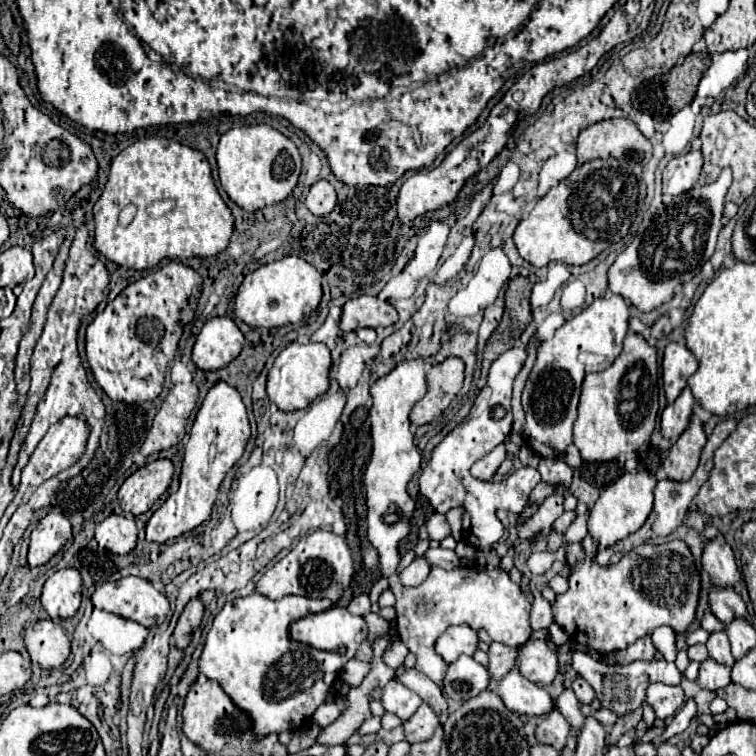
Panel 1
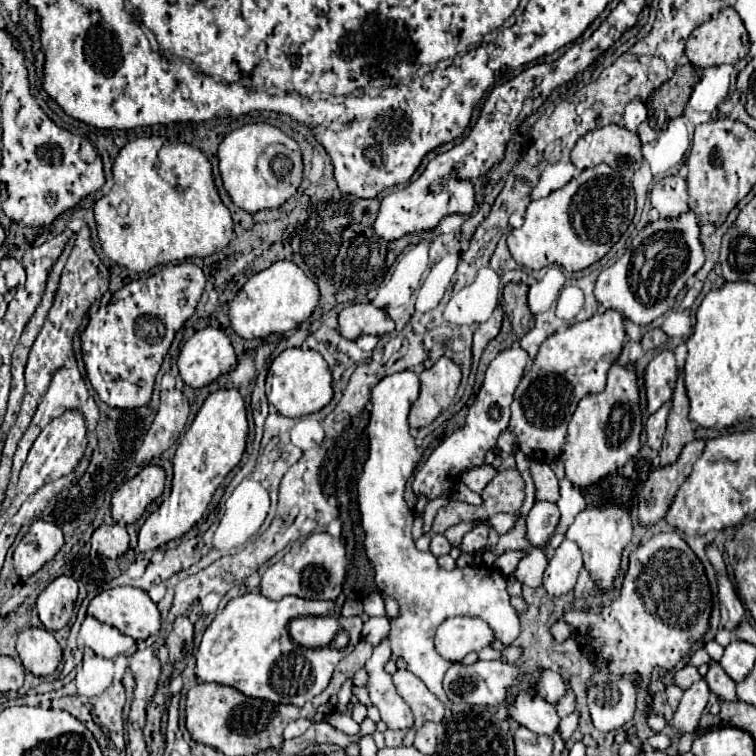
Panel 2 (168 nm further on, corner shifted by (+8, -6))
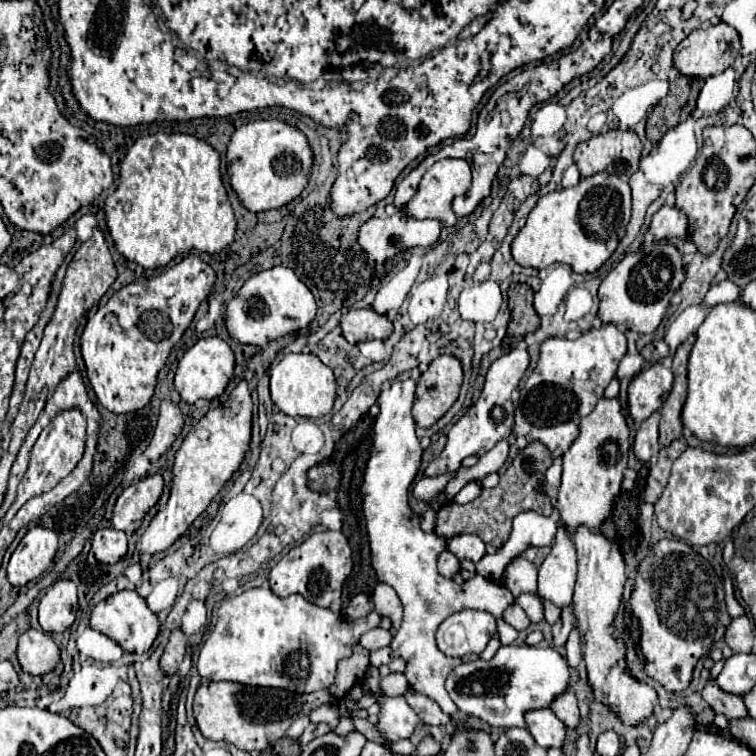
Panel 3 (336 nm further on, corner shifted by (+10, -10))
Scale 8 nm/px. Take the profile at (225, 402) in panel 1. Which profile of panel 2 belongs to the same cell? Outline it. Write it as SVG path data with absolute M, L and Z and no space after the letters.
M219 390L211 394L193 424L185 432L173 458L171 496L145 520L138 534L139 550L155 550L169 540L181 538L205 514L211 496L221 486L225 476L241 462L249 434L247 408L239 390Z

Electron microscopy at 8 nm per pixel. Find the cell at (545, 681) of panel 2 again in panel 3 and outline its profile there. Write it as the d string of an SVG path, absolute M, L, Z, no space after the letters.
M565 690L563 694L559 694L559 696L551 702L549 708L557 714L557 718L559 718L565 726L575 728L575 726L579 724L579 708L577 708L577 698L575 698L573 692Z

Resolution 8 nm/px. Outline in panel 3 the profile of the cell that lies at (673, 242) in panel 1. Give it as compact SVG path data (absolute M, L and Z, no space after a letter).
M671 240L651 242L649 250L641 248L629 252L599 286L599 318L603 324L611 322L633 332L651 334L663 320L673 294L685 280L683 252Z

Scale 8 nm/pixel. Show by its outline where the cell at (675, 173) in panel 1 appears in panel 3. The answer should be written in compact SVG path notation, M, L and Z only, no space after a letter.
M661 206L651 220L655 240L679 240L687 234L687 214L677 206Z

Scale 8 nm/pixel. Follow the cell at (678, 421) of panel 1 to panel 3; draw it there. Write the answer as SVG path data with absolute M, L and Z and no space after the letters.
M655 412L651 414L637 430L637 436L635 436L635 442L633 442L633 450L635 450L635 456L643 462L647 462L661 446L657 442L657 426L659 426L659 418L661 414Z

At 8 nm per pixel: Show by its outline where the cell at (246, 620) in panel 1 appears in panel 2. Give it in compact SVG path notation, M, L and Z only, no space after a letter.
M249 592L239 598L229 600L225 610L215 616L215 620L209 624L209 628L203 634L203 640L197 650L197 666L195 666L197 678L201 682L219 682L219 684L233 686L239 692L243 692L245 696L303 706L305 702L309 702L313 696L321 694L327 688L337 662L351 652L351 644L343 650L337 650L331 646L305 648L305 646L299 646L291 640L287 624L299 616L329 616L333 612L333 606L335 604L327 602L327 600L325 602L323 600L303 600L297 596L269 600L261 592Z

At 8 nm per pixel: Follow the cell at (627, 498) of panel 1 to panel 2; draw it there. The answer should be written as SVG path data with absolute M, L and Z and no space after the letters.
M601 506L601 508L587 508L581 514L577 514L575 522L567 530L567 538L577 542L583 552L585 568L599 588L599 592L611 592L613 584L619 576L621 568L621 554L625 546L631 542L631 514L625 508L619 506Z

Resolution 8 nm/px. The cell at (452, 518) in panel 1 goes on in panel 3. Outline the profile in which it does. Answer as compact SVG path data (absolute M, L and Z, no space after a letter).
M533 442L529 444L525 450L521 450L515 460L507 466L505 474L501 474L501 480L495 488L485 490L485 496L475 498L469 504L457 504L457 502L449 502L445 504L439 512L437 512L437 526L435 526L435 534L441 538L453 538L457 534L485 534L485 544L491 544L495 548L501 548L505 544L505 538L509 538L509 530L511 530L511 522L517 514L533 510L539 514L551 514L553 506L549 496L537 492L537 484L543 480L545 470L553 464L553 460L549 458L549 450L545 450L545 446L541 446L541 442Z

